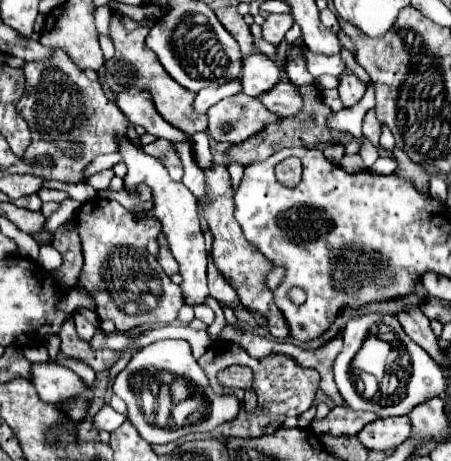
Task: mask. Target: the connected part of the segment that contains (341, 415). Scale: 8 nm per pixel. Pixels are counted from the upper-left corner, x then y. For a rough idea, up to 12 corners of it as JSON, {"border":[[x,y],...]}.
{"border":[[334,407],[314,421],[316,433],[356,437],[374,413]]}

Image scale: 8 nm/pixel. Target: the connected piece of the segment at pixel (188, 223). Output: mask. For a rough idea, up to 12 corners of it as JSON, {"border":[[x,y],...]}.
{"border":[[130,139],[120,155],[128,189],[146,183],[180,265],[184,303],[204,305],[206,247],[198,201]]}

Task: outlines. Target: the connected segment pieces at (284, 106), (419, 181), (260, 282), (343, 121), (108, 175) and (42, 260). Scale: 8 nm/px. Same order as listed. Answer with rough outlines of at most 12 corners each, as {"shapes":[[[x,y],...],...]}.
{"shapes":[[[278,83],[258,97],[278,117],[302,111],[292,83]],[[394,147],[392,157],[398,171],[428,195],[428,173],[402,149]],[[224,165],[204,171],[214,263],[272,337],[288,327],[264,277],[272,269],[234,219]],[[374,91],[354,107],[330,113],[330,131],[362,137],[362,119],[374,107]],[[100,171],[88,179],[96,191],[108,189],[114,171]],[[40,245],[38,263],[46,271],[62,265],[60,255],[52,245]]]}

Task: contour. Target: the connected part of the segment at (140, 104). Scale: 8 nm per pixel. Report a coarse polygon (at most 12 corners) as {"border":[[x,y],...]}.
{"border":[[120,91],[114,103],[148,133],[168,141],[188,139],[160,117],[150,93]]}

